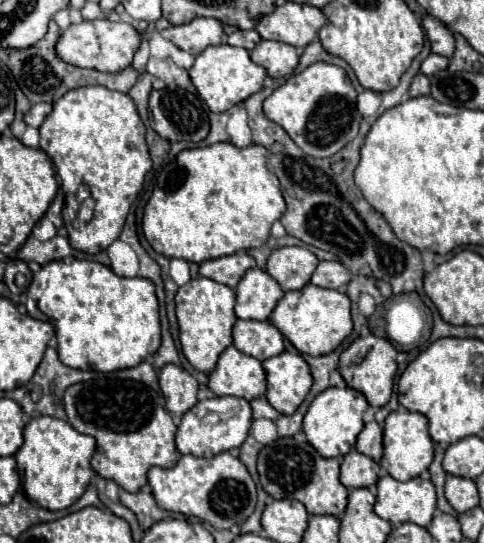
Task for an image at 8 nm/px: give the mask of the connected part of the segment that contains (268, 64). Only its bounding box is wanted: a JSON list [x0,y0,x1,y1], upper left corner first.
[251,40,299,78]

